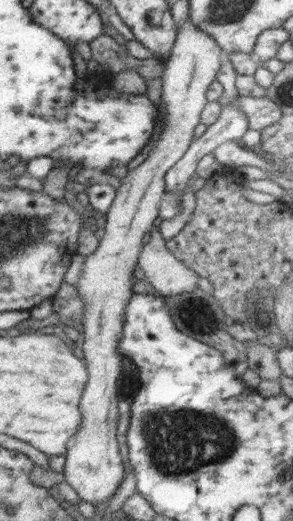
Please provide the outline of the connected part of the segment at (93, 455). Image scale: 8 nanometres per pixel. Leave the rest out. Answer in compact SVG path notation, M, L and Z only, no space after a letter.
M189 17L178 30L178 34L171 49L171 56L163 62L165 70L162 75L162 95L160 96L161 110L160 118L163 122L161 133L153 134L151 139L151 152L147 159L133 169L128 170L127 175L123 178L123 183L113 196L112 205L106 214L106 227L99 236L99 245L97 249L84 258L81 270L81 276L76 284L77 293L81 295L81 301L84 304L84 313L82 314L82 324L84 325L85 343L83 343L83 359L86 362L89 382L84 388L81 397L81 410L83 424L77 436L70 438L67 443L67 452L65 454L66 463L63 469L66 482L77 491L81 501L97 505L108 501L113 497L117 487L124 480L123 460L119 453L119 444L117 443L117 421L119 418L117 402L118 386L123 371L122 358L123 354L118 351L118 342L123 334L124 327L124 310L129 304L129 299L133 295L132 283L133 277L139 274L138 260L145 242L143 236L151 232L153 222L157 220L158 210L164 191L166 190L165 174L176 163L183 158L187 149L194 140L195 127L200 123L200 114L204 106L208 103L206 92L211 83L216 80L220 66L223 64L224 55L221 48L217 46L215 40L207 34L203 34L195 24L191 24Z

